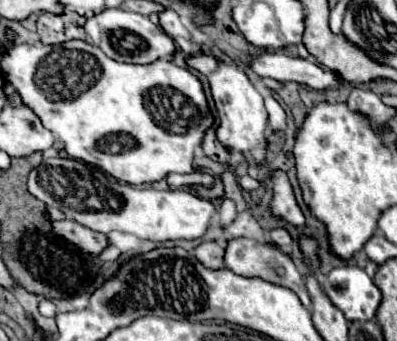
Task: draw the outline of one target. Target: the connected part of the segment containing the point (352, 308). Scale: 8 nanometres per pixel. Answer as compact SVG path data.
M357 266L333 268L321 280L321 288L331 304L337 306L349 322L375 320L381 292L365 274L365 270Z

